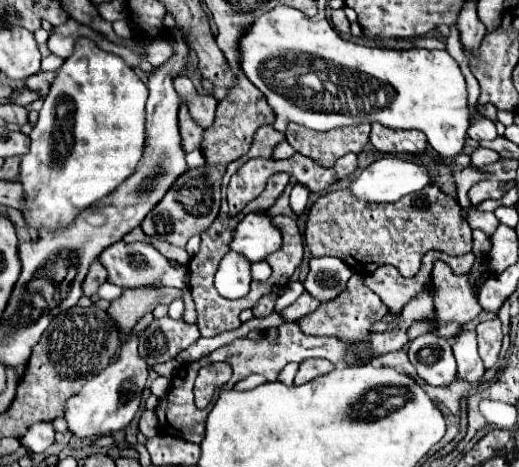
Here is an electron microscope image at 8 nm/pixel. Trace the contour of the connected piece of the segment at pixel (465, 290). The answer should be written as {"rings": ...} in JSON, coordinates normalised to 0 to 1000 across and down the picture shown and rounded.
{"rings":[[[840,559],[836,670],[840,670],[840,683],[832,683],[832,687],[802,687],[786,704],[786,730],[798,730],[813,713],[840,709],[848,696],[859,696],[859,692],[886,692],[886,696],[894,696],[894,692],[909,687],[909,683],[917,683],[917,675],[925,675],[925,657],[921,657],[921,645],[917,645],[917,636],[909,627],[909,610],[906,610],[906,585],[879,589],[855,559]]]}

